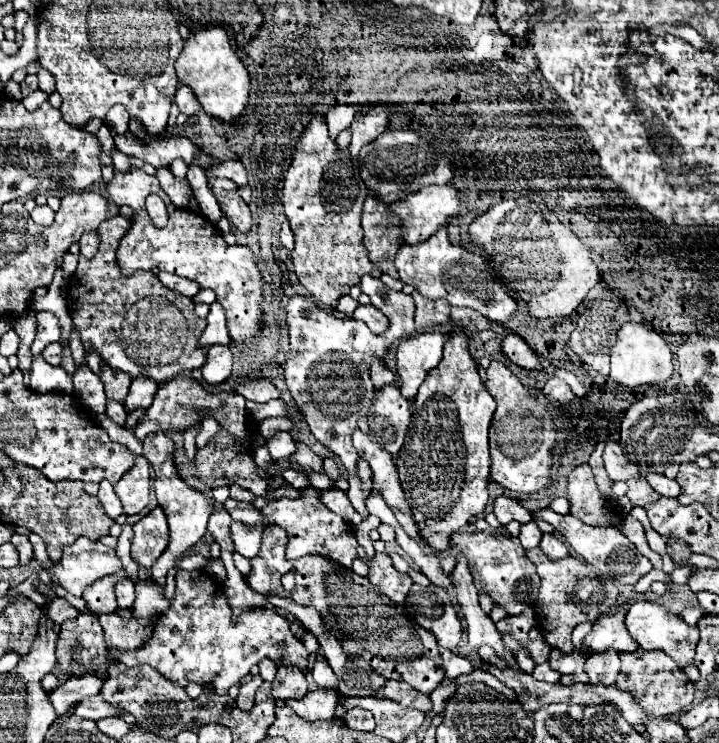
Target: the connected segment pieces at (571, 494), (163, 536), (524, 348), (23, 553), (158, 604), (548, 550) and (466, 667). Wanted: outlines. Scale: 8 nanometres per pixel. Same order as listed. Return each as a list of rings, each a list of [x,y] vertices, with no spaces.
[[[580,464],[576,466],[570,474],[568,474],[568,486],[566,486],[566,498],[570,502],[570,514],[576,516],[578,520],[590,524],[590,526],[614,526],[616,520],[620,520],[622,512],[616,504],[612,504],[610,500],[606,500],[596,482],[594,482],[594,476],[592,476],[592,470],[590,470],[590,464]]]
[[[156,506],[146,516],[142,516],[134,524],[134,540],[132,540],[132,558],[150,568],[158,554],[166,550],[168,542],[168,526],[164,512]]]
[[[506,334],[502,338],[502,352],[506,354],[506,358],[522,368],[528,368],[528,370],[534,370],[538,368],[538,360],[536,360],[536,354],[534,350],[516,334]]]
[[[12,534],[10,542],[18,548],[18,554],[20,554],[20,564],[26,564],[28,560],[32,560],[32,544],[28,540],[28,536],[22,536],[22,534]]]
[[[150,578],[146,582],[136,584],[136,602],[130,608],[132,618],[144,618],[150,614],[164,612],[170,602],[164,598],[164,590],[156,586]]]
[[[544,534],[542,536],[542,542],[540,542],[540,548],[542,548],[542,552],[550,560],[560,560],[560,558],[566,558],[568,556],[566,544],[558,536],[554,536],[554,534]]]
[[[442,650],[442,668],[446,670],[446,678],[456,678],[460,674],[468,674],[474,670],[468,658],[454,654],[450,650]]]

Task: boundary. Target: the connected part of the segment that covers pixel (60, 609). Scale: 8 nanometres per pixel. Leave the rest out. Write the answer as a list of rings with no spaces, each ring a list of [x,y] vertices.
[[[56,598],[50,604],[46,604],[44,608],[46,608],[46,614],[54,620],[54,624],[62,624],[64,620],[78,616],[78,610],[74,606],[70,606],[64,598]]]

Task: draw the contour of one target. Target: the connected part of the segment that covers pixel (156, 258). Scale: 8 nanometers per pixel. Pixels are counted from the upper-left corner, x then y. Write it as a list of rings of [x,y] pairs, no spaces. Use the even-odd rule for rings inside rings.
[[[132,168],[130,172],[114,172],[114,180],[106,184],[108,202],[116,206],[130,206],[134,210],[130,230],[122,236],[118,244],[118,266],[122,274],[134,274],[138,270],[164,270],[176,276],[196,282],[200,288],[210,288],[216,292],[216,300],[226,310],[228,330],[242,352],[254,342],[254,336],[264,328],[262,302],[264,302],[264,276],[256,264],[254,250],[248,246],[228,246],[220,230],[210,224],[210,220],[194,210],[174,206],[166,192],[160,188],[156,176],[148,176],[142,168]],[[156,192],[168,208],[168,226],[156,228],[144,208],[146,196]]]

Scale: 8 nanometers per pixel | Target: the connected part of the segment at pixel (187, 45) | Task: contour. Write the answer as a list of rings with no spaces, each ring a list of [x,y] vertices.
[[[214,26],[190,34],[190,38],[184,42],[180,58],[176,60],[176,74],[182,84],[192,88],[202,110],[208,116],[218,118],[226,124],[232,124],[242,116],[250,94],[250,72],[230,46],[224,28]]]

